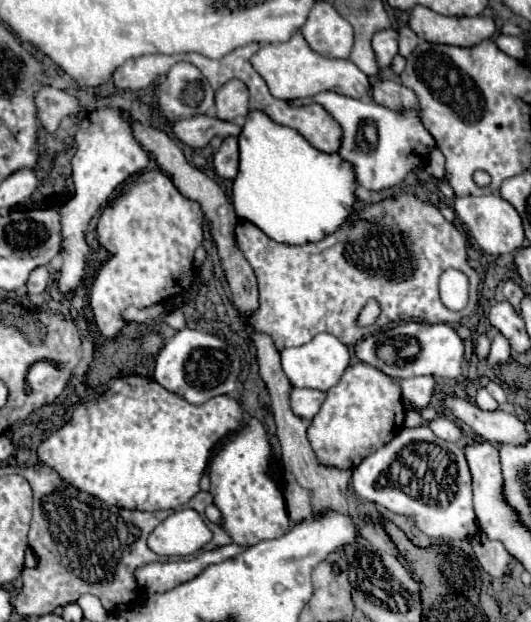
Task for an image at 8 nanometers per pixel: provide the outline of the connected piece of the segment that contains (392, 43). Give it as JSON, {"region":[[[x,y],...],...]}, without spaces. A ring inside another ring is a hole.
{"region":[[[394,29],[378,31],[372,39],[372,47],[374,47],[374,53],[376,53],[378,65],[382,69],[390,67],[392,57],[398,53],[398,33]]]}

